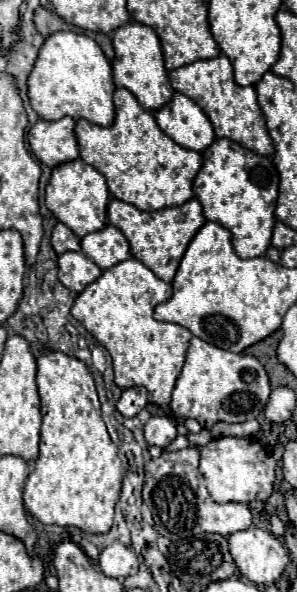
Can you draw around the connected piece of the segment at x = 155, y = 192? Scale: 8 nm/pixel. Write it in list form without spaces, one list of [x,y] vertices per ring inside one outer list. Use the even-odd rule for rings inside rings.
[[[126,88],[114,92],[116,118],[112,126],[96,126],[88,120],[76,122],[76,140],[80,158],[104,174],[108,190],[122,202],[134,204],[140,210],[152,212],[188,202],[192,194],[192,180],[200,170],[200,152],[188,150],[168,138],[156,124],[152,112],[142,108]]]

